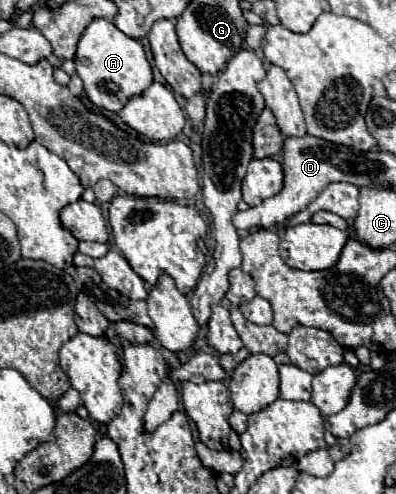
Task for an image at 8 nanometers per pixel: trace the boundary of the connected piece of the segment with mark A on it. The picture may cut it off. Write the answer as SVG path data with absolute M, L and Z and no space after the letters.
M96 18L84 30L76 50L76 74L82 78L88 100L104 110L118 112L132 98L152 84L152 68L138 40L122 34L110 20Z

